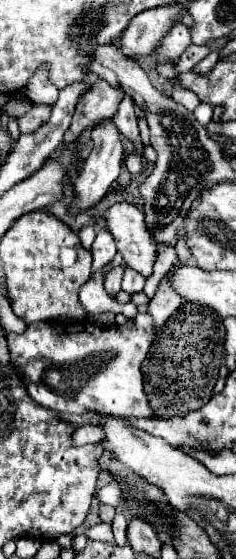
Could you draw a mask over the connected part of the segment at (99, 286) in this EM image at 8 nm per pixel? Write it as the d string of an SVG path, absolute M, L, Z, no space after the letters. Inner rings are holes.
M109 263L97 271L93 271L93 277L81 287L81 305L87 309L89 315L99 313L121 313L127 319L133 319L137 315L137 307L129 301L127 305L117 303L105 290L105 271L109 269Z

